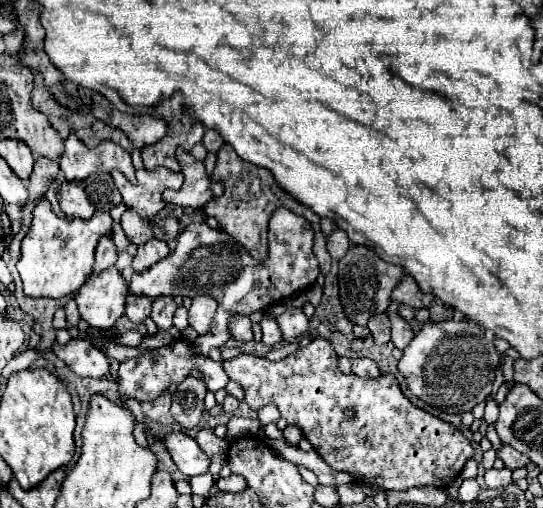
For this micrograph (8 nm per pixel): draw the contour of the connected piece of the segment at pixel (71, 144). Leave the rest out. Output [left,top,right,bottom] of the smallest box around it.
[60,135,136,183]

